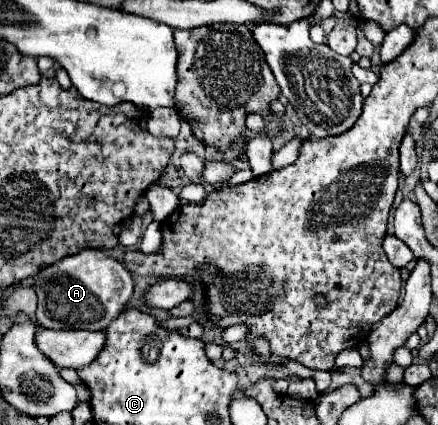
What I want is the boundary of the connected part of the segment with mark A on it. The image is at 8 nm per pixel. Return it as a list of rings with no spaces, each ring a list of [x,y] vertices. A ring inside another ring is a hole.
[[[89,248],[45,266],[37,274],[33,286],[39,296],[37,320],[43,328],[53,328],[53,330],[105,330],[125,308],[125,304],[133,294],[133,278],[125,270],[125,266],[115,258],[103,254],[103,250],[89,250]]]

